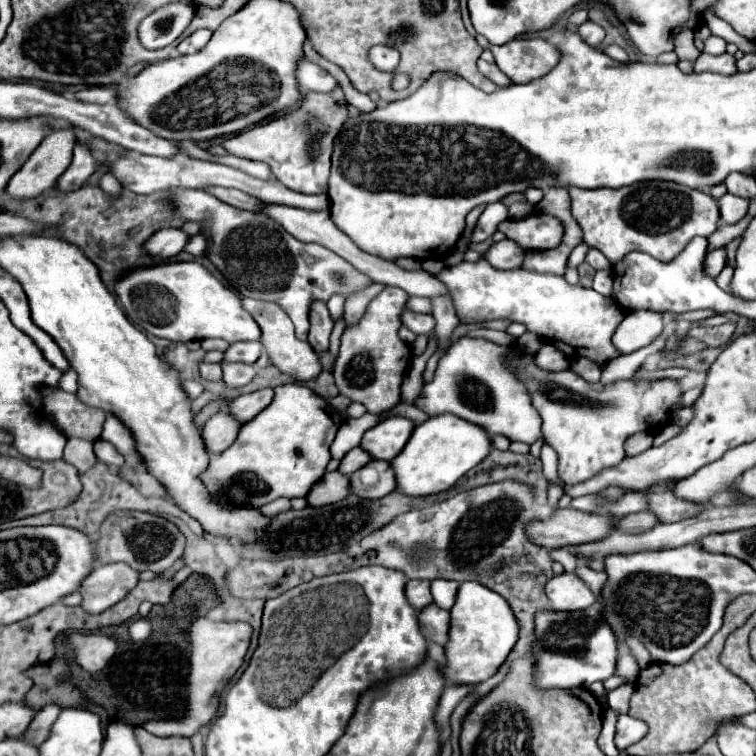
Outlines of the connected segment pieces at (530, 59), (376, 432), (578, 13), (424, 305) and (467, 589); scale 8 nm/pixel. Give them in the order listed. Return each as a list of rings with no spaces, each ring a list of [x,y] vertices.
[[[514,39],[506,45],[490,47],[496,65],[512,83],[528,83],[546,75],[560,61],[558,47],[544,39]]]
[[[388,417],[382,419],[378,425],[368,429],[360,441],[360,447],[366,449],[372,459],[390,461],[394,455],[402,451],[406,441],[410,439],[414,425],[410,419],[404,417]]]
[[[579,9],[573,12],[568,19],[567,29],[575,32],[578,27],[588,19],[588,11]]]
[[[409,297],[406,305],[415,313],[432,314],[432,305],[428,298]]]
[[[466,581],[460,585],[456,603],[450,609],[450,631],[448,643],[444,645],[446,665],[440,667],[440,673],[448,683],[454,685],[476,685],[480,681],[486,681],[504,663],[516,639],[518,623],[508,603],[484,585]]]

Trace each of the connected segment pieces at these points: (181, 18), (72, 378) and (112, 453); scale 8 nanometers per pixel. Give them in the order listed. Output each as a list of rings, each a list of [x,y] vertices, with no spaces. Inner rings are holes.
[[[174,1],[158,7],[138,25],[138,39],[146,49],[162,49],[174,43],[196,15],[196,7],[188,1]]]
[[[68,369],[68,371],[62,375],[60,389],[68,391],[68,393],[76,393],[76,391],[78,391],[78,379],[76,379],[76,375],[74,375],[74,369]]]
[[[96,439],[94,441],[94,453],[100,461],[104,461],[106,465],[112,465],[112,467],[120,467],[124,465],[124,457],[114,449],[110,447],[110,443],[106,443],[104,439]]]

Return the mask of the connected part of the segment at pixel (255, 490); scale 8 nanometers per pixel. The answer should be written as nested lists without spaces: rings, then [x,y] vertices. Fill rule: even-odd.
[[[280,385],[274,389],[274,399],[266,411],[260,411],[250,423],[244,423],[238,431],[236,441],[222,451],[216,459],[210,459],[208,469],[200,475],[210,497],[220,503],[224,509],[252,507],[260,509],[262,505],[278,497],[304,497],[308,489],[324,475],[324,469],[330,461],[330,443],[340,427],[340,419],[328,409],[328,403],[310,391],[306,385]]]

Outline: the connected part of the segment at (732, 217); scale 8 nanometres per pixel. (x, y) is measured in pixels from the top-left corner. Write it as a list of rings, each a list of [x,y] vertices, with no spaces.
[[[726,193],[722,199],[718,199],[718,209],[720,209],[722,223],[726,223],[726,225],[738,223],[746,215],[748,205],[750,205],[748,199],[740,199],[736,195]]]

